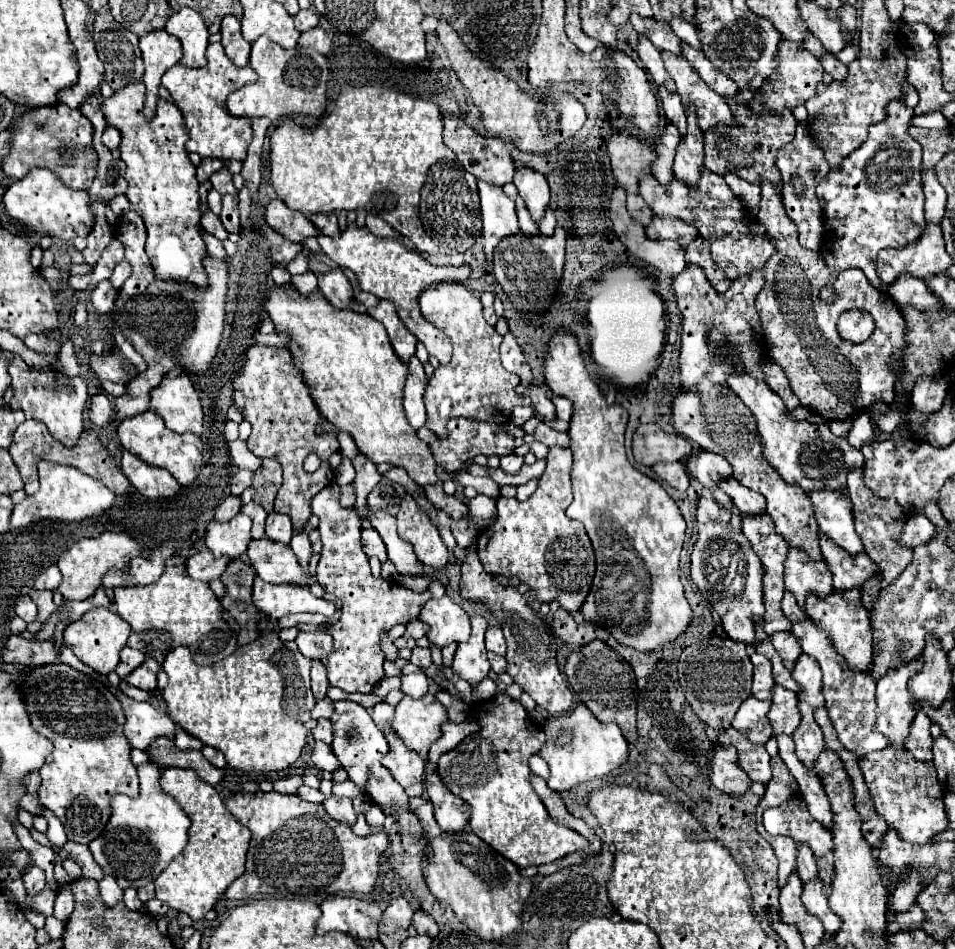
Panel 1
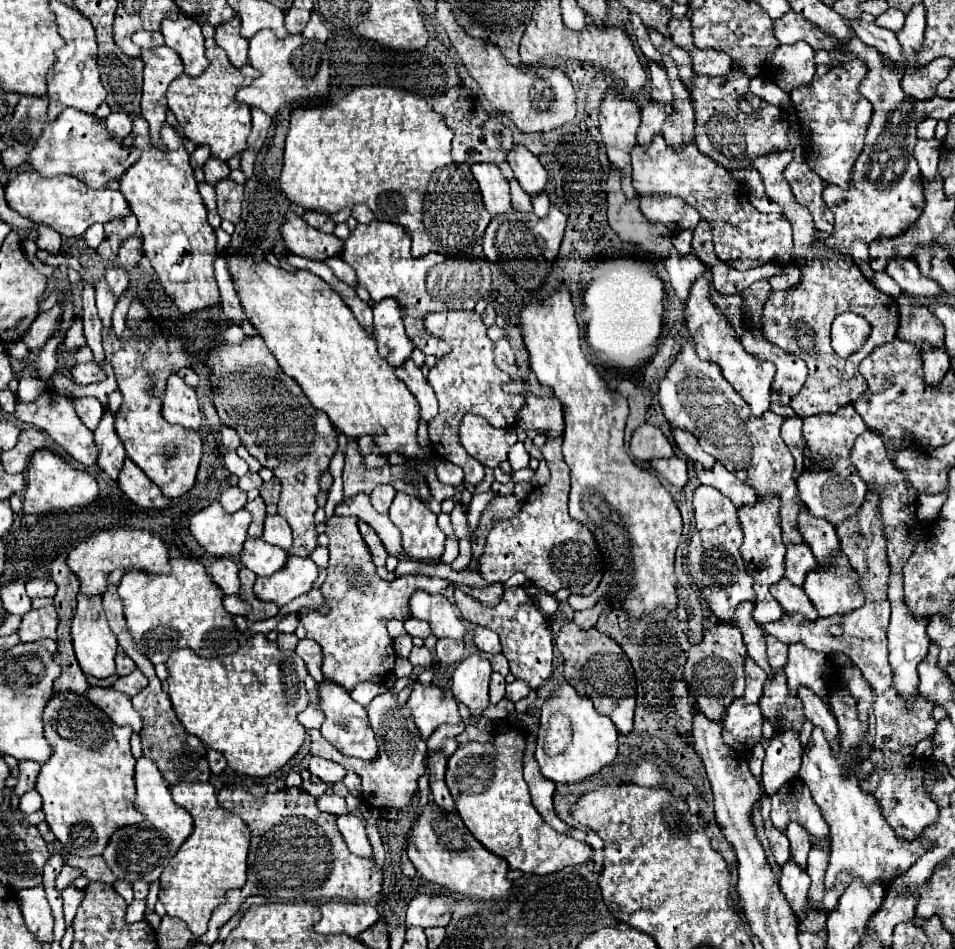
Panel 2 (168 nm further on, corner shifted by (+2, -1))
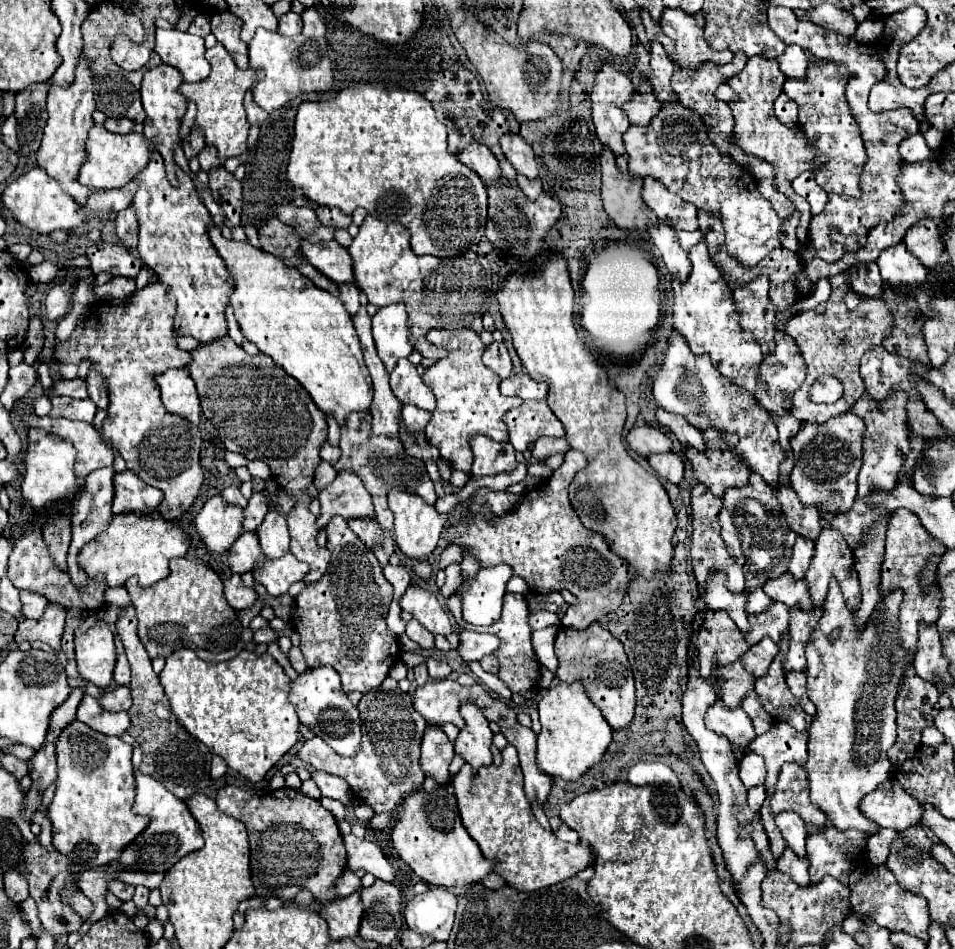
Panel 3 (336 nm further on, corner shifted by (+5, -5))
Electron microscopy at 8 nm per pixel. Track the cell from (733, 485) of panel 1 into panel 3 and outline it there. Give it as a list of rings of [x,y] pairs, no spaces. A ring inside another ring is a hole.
[[[705,431],[705,453],[685,449],[687,459],[693,465],[695,479],[703,483],[715,497],[723,497],[727,489],[749,485],[751,471],[741,463],[741,459],[731,451],[737,437],[725,439],[721,431]]]

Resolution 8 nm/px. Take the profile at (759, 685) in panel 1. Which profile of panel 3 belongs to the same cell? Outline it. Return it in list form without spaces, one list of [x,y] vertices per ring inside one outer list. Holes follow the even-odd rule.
[[[739,661],[731,663],[729,667],[723,667],[719,671],[719,679],[721,679],[721,687],[723,687],[721,701],[727,707],[739,707],[741,701],[755,687],[755,677],[751,673],[747,673]]]

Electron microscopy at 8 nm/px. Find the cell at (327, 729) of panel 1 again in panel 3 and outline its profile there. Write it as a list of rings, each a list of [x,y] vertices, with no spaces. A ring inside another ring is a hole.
[[[399,689],[365,693],[359,701],[359,713],[363,719],[363,741],[355,757],[337,755],[323,739],[307,739],[299,749],[299,759],[311,765],[311,769],[343,777],[351,785],[355,797],[363,799],[375,813],[393,811],[407,795],[423,789],[425,775],[419,767],[419,745],[427,723],[413,709],[409,693],[401,693]]]

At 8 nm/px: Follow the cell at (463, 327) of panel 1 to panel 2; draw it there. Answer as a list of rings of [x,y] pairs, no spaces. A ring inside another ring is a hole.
[[[442,311],[430,313],[424,319],[426,331],[444,339],[452,351],[446,357],[440,357],[436,365],[428,373],[428,383],[434,389],[440,411],[428,423],[428,433],[432,441],[432,449],[442,459],[464,469],[464,479],[472,485],[478,485],[484,479],[484,467],[476,459],[472,459],[466,449],[462,449],[458,441],[458,427],[466,413],[474,413],[484,417],[492,427],[514,427],[516,413],[524,405],[522,395],[508,395],[502,391],[502,385],[508,383],[508,375],[500,371],[494,363],[494,343],[486,335],[486,325],[482,323],[476,311]]]

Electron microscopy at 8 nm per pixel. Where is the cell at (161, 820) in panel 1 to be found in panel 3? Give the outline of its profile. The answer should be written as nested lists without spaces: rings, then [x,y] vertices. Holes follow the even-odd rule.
[[[135,745],[132,752],[132,765],[135,771],[135,785],[137,785],[137,795],[133,803],[133,813],[137,815],[147,815],[151,819],[149,827],[137,835],[119,855],[115,861],[117,867],[123,867],[127,871],[143,871],[143,873],[165,873],[177,859],[185,857],[191,851],[201,849],[203,837],[197,821],[189,813],[185,801],[177,799],[173,793],[169,793],[159,781],[155,781],[151,775],[145,775],[139,771],[141,765],[141,749]]]

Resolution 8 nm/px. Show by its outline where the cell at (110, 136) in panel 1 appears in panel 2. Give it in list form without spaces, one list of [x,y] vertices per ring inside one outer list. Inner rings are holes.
[[[110,113],[104,123],[106,129],[116,135],[116,139],[124,139],[132,131],[132,115],[128,113]]]

